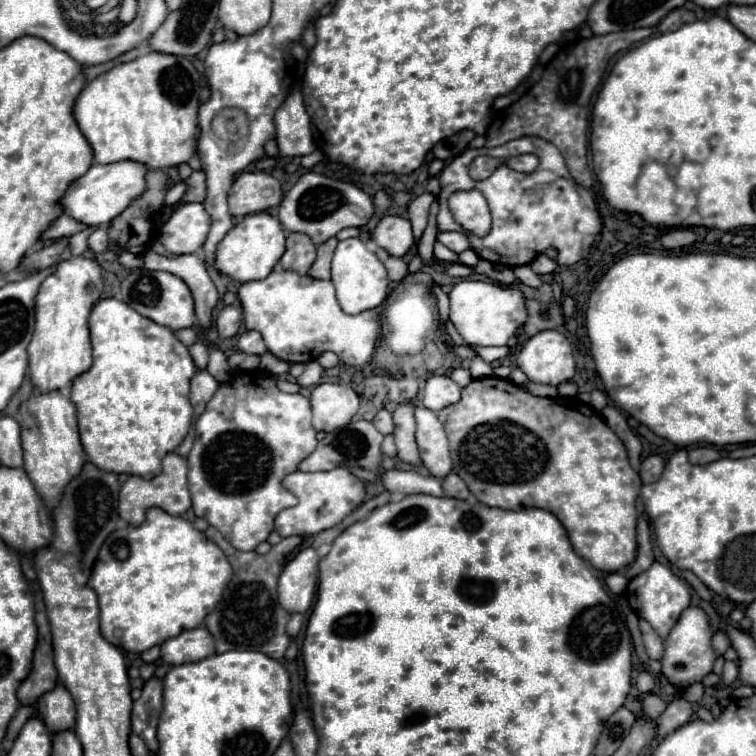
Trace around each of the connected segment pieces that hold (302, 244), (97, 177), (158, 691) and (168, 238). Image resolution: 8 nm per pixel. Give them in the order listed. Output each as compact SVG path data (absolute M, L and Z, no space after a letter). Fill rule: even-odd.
M291 232L285 240L285 254L281 256L279 264L287 270L297 270L299 274L307 274L311 264L315 262L317 246L311 242L307 234Z
M113 162L113 164L91 164L91 168L77 180L73 180L63 198L61 206L63 212L75 218L77 222L83 222L87 226L105 226L109 224L129 202L133 202L137 196L145 190L145 174L147 166L141 166L139 162Z
M157 676L149 678L141 688L139 700L133 704L133 716L131 716L131 730L145 740L147 748L153 754L157 754L159 750L157 720L161 714L161 694L163 694L163 682Z
M185 204L163 224L159 240L173 254L189 254L203 246L209 228L211 216L203 204Z

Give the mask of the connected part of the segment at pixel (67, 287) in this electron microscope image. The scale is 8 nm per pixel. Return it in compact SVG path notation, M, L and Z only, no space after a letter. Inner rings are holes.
M71 256L57 264L57 270L49 274L35 296L35 330L29 344L29 376L35 384L35 392L49 392L59 388L69 388L77 374L83 374L91 366L91 342L87 318L91 308L101 298L103 292L103 270L97 260L85 256Z

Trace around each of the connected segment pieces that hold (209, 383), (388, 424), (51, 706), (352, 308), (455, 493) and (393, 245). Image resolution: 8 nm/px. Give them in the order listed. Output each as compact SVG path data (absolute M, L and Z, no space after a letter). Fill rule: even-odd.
M197 370L191 376L191 394L189 394L189 398L191 398L193 410L195 410L193 424L205 412L205 406L213 398L213 394L217 392L217 388L219 388L219 382L207 370Z
M385 408L379 410L373 418L373 424L375 428L381 432L381 434L391 434L393 432L393 420L391 420L391 412L387 412Z
M57 682L53 690L45 692L37 700L37 708L51 732L73 728L75 724L75 702L61 682Z
M347 238L341 240L335 248L331 260L331 280L337 290L337 302L347 314L359 314L361 310L377 308L387 298L387 270L381 260L367 248L361 238Z
M451 472L441 484L443 484L443 492L445 492L445 496L461 498L461 500L467 500L467 498L471 496L469 488L465 486L465 482L461 482L461 478L457 478L455 472Z
M383 216L373 230L373 240L391 256L405 256L413 244L411 222L401 216Z

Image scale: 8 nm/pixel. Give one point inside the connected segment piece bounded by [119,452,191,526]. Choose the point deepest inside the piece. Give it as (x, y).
(168, 490)

